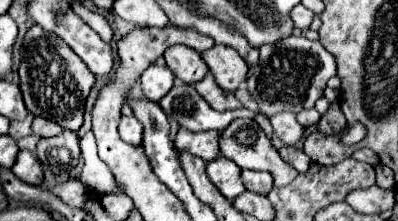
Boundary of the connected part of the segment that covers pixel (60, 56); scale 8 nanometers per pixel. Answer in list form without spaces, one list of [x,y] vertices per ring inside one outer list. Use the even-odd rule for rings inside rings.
[[[31,26],[23,38],[23,44],[19,48],[21,62],[17,66],[19,74],[19,88],[23,94],[25,108],[33,116],[41,116],[47,120],[53,120],[61,128],[67,130],[79,130],[83,124],[85,114],[85,102],[95,86],[95,74],[89,72],[89,68],[59,40],[59,36],[51,36],[51,32],[43,32],[39,26]]]

